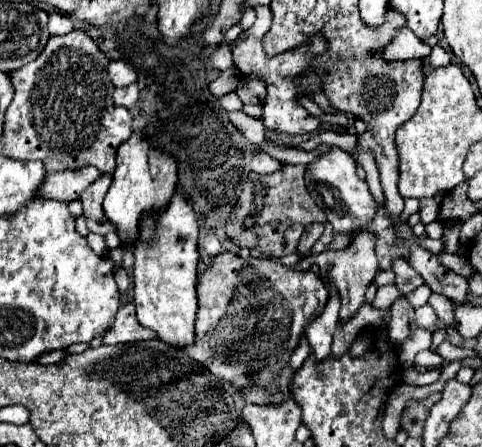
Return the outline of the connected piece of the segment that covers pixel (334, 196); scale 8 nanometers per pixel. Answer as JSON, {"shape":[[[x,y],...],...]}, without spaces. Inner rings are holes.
{"shape":[[[332,146],[328,152],[318,154],[314,162],[306,166],[304,180],[310,196],[326,212],[326,218],[334,226],[334,232],[358,232],[366,222],[374,218],[378,204],[368,192],[366,182],[356,176],[356,162],[342,148]]]}

